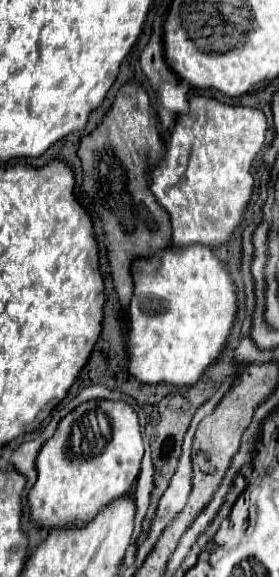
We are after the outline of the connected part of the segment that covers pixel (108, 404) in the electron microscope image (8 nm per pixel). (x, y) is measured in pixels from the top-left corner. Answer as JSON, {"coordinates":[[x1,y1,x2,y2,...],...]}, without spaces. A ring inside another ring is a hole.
{"coordinates":[[88,401,80,405,60,421,56,433,44,443,44,447,38,453,36,459,38,479,28,493,30,521,40,529,84,527,106,505,130,493,140,471,142,455,144,455,144,445,142,445,138,415,126,401],[100,423,108,423,108,429,102,431]]}

